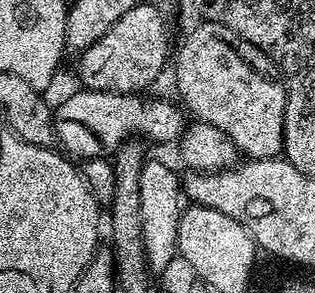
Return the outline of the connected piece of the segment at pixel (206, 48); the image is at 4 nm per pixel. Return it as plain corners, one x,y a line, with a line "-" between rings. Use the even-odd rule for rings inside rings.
204,20
198,24
184,39
183,46
180,49
178,46
173,61
175,85
179,88
178,100
188,114
196,113
194,116
198,120
219,127
236,145
240,154
251,159
278,158
283,152
283,124
287,102
284,82
279,79
274,81
273,78
258,73
239,54
239,36
229,31
229,27

